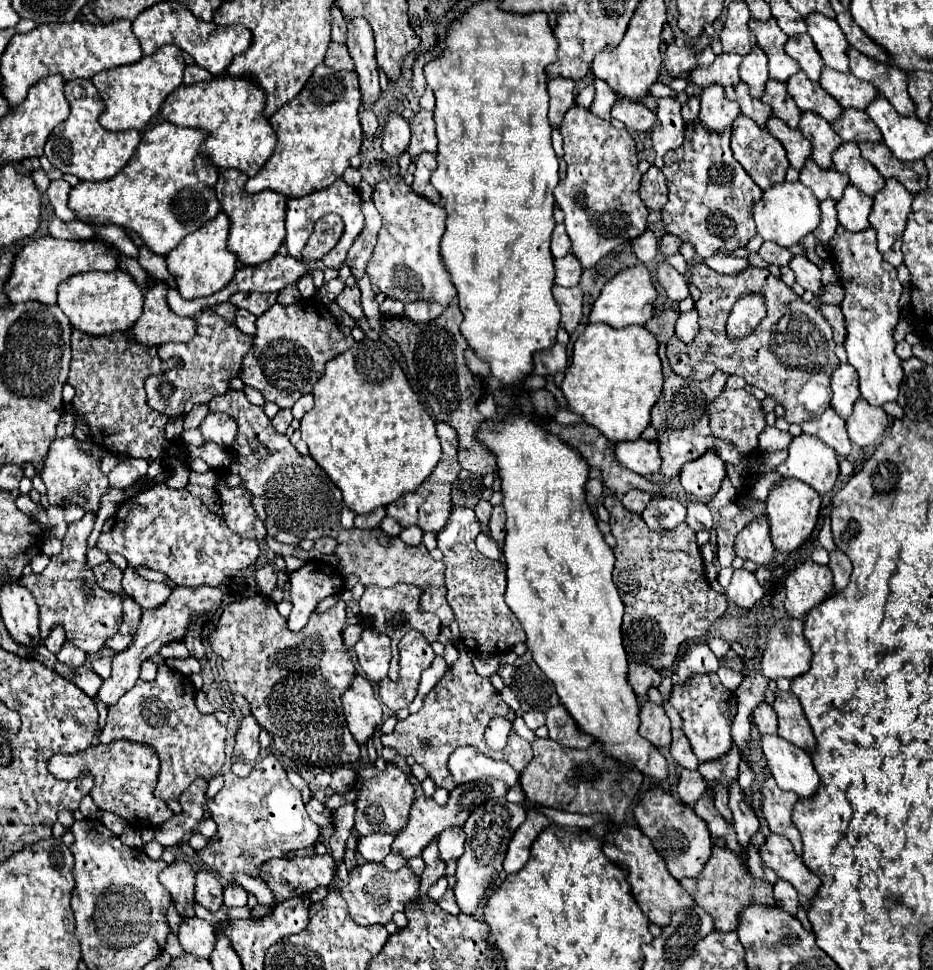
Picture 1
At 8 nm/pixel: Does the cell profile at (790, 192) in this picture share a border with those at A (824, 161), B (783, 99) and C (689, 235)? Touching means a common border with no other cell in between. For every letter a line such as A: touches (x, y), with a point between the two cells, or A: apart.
A: apart
B: apart
C: touches (752, 213)

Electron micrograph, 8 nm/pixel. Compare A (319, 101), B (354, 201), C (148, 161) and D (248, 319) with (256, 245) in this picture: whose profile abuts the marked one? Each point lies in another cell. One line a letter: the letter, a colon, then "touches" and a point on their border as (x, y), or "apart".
A: touches (262, 190)
B: touches (285, 223)
C: touches (215, 191)
D: apart

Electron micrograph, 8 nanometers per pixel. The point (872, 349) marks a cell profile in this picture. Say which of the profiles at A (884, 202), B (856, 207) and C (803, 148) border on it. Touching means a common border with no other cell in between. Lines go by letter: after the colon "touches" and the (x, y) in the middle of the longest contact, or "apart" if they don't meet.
A: touches (879, 251)
B: touches (853, 231)
C: apart

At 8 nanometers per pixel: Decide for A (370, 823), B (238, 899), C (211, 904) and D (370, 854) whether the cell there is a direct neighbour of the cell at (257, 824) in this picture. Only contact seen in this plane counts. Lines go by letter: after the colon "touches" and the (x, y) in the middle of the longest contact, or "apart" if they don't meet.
A: apart
B: touches (231, 885)
C: touches (215, 874)
D: apart

